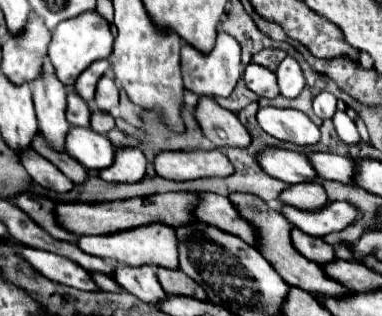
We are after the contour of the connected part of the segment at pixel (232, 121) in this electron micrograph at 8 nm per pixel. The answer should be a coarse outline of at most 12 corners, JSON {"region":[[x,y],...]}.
{"region":[[201,97],[195,117],[217,149],[243,149],[251,135],[237,115]]}

